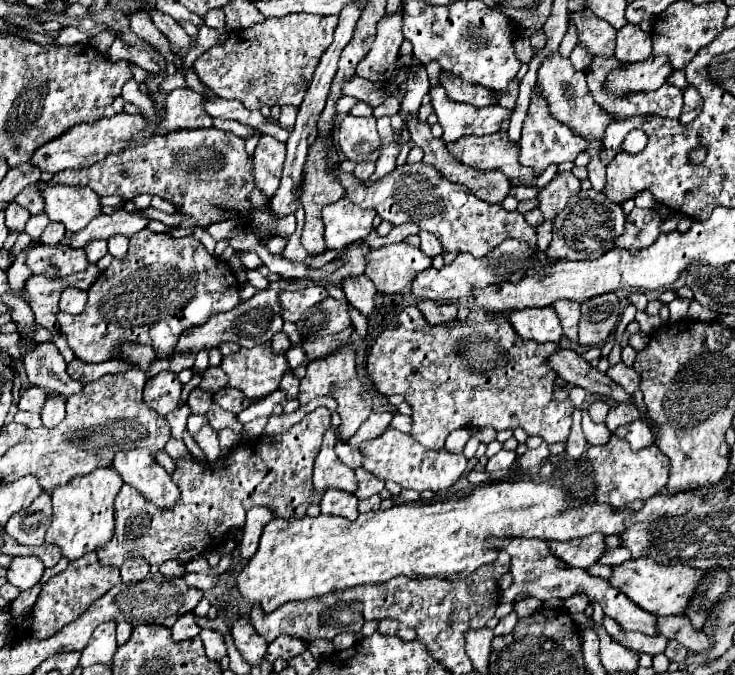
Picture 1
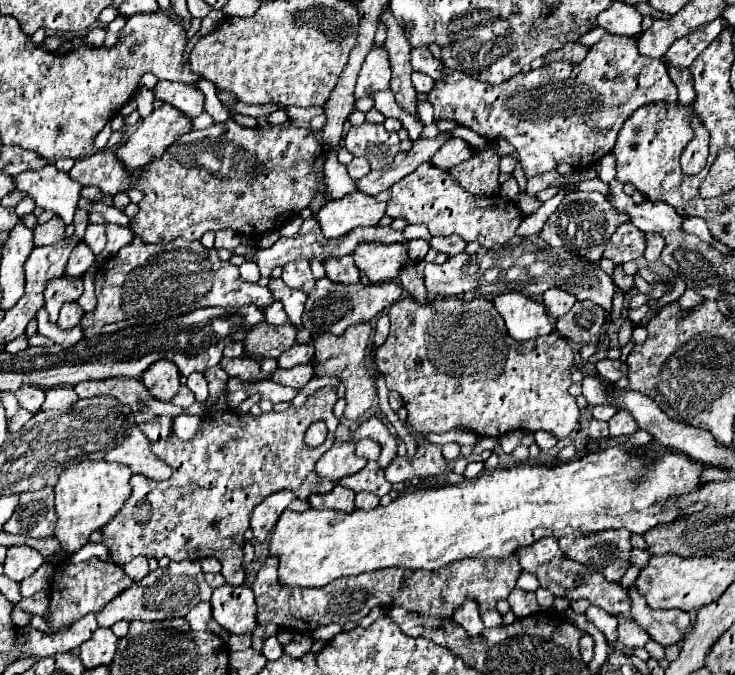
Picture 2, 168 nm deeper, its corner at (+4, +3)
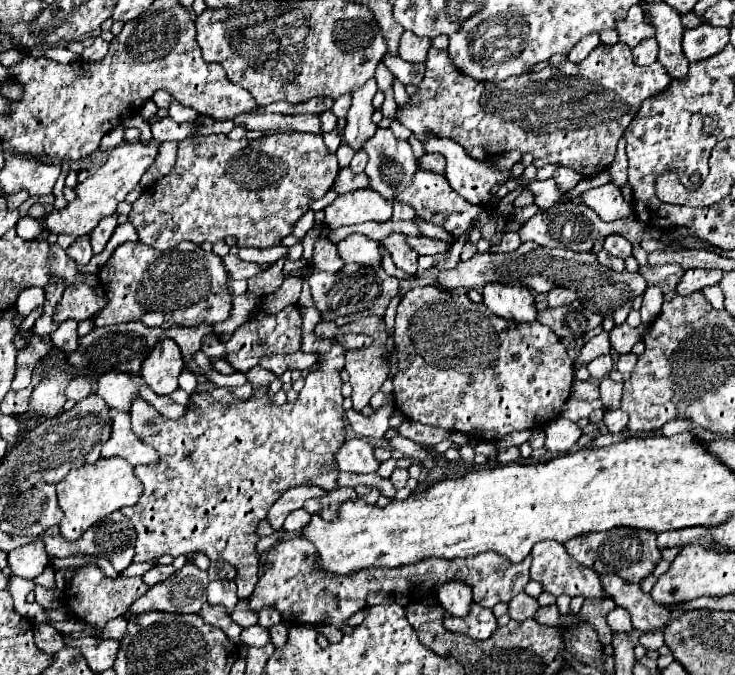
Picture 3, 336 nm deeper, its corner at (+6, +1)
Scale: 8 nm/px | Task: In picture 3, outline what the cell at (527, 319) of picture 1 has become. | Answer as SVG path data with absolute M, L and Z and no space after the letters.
M488 283L482 289L484 305L498 317L514 319L518 323L536 321L536 305L528 287L518 287L512 283Z

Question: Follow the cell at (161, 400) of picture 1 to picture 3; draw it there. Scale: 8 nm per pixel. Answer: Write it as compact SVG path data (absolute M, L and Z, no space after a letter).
M162 339L142 363L142 377L158 395L170 395L178 389L178 375L182 373L182 353L172 339Z

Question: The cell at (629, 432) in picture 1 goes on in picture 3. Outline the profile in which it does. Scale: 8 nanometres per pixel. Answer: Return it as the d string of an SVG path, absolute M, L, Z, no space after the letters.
M606 409L604 411L604 425L608 427L610 433L622 433L626 431L628 415L622 409Z

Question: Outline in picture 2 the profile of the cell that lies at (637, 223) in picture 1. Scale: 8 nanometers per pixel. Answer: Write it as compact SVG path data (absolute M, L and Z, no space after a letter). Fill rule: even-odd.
M624 223L616 229L616 233L610 237L604 257L612 259L614 263L622 265L626 261L636 261L644 257L644 241L642 241L642 231L636 229L632 223ZM630 225L630 229L626 229Z

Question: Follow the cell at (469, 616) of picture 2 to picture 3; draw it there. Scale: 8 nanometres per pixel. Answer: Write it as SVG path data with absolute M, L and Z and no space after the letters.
M454 579L454 583L446 583L442 587L438 587L438 601L442 603L442 607L452 613L454 617L464 617L470 611L472 605L472 589L466 587L466 583L458 583Z

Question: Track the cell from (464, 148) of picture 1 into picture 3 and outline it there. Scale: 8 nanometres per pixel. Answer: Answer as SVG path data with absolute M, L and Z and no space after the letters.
M424 153L422 159L420 159L420 169L434 171L434 173L444 173L444 167L446 167L444 155L438 155L438 153Z

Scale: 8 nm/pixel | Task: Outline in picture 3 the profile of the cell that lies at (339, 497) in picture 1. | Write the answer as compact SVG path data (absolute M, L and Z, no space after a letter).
M336 489L332 493L328 493L322 499L310 499L304 503L304 509L310 515L322 515L322 519L336 519L338 517L338 507L348 501L348 499L356 499L356 491L354 489Z

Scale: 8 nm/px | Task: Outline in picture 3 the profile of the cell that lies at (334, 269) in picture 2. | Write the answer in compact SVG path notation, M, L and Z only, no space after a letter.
M318 237L316 243L314 243L314 255L312 255L312 265L318 269L318 271L340 271L344 261L340 259L338 251L336 251L336 245L330 243L328 239L324 237Z

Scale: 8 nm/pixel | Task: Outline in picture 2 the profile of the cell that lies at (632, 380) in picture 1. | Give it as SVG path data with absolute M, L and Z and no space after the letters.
M602 359L602 361L596 363L596 369L598 369L598 373L600 373L604 379L608 379L608 381L612 381L612 383L628 377L628 365L622 363L622 361Z

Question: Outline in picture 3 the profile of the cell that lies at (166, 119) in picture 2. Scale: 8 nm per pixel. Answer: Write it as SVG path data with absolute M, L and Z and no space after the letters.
M154 139L150 145L136 141L136 143L124 143L116 149L112 149L110 159L96 173L92 173L84 183L76 185L74 201L66 203L64 209L52 209L50 213L46 213L42 217L42 229L46 233L54 233L54 235L62 235L62 233L74 235L74 237L90 235L92 229L100 223L100 219L112 215L116 211L118 203L124 201L126 195L138 185L138 181L142 179L146 169L158 157L158 145L160 143Z

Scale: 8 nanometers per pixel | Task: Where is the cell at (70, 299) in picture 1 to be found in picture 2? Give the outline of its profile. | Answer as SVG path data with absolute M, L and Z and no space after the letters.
M76 301L64 305L64 307L60 309L58 327L60 327L60 329L72 329L72 327L76 327L76 325L80 323L82 313L84 313L84 311L82 311L82 307L80 307Z

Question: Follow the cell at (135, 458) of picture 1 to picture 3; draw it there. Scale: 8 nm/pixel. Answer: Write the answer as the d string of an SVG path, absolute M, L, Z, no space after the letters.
M110 409L110 419L112 419L112 433L110 439L102 445L102 457L124 457L134 467L158 461L156 451L134 435L130 427L130 413Z

